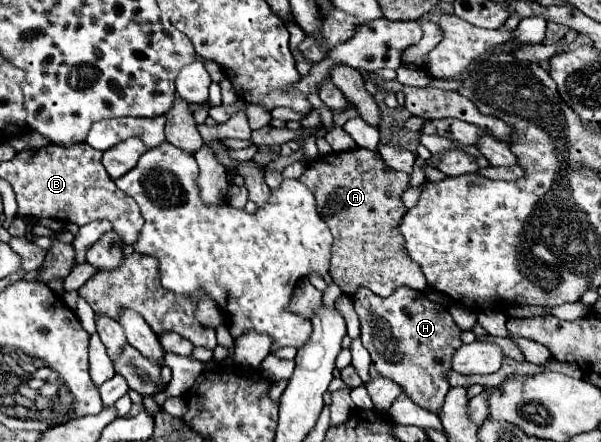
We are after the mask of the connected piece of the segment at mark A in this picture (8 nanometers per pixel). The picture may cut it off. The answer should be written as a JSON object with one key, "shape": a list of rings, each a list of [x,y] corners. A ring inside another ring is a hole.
{"shape":[[[356,148],[318,156],[306,164],[300,182],[306,182],[318,194],[318,210],[334,236],[330,276],[344,294],[352,296],[360,286],[370,288],[378,296],[390,296],[398,286],[426,290],[424,274],[402,250],[402,236],[396,230],[408,212],[402,194],[408,190],[410,174],[390,168],[374,150]],[[368,274],[374,274],[376,280],[368,280]]]}

